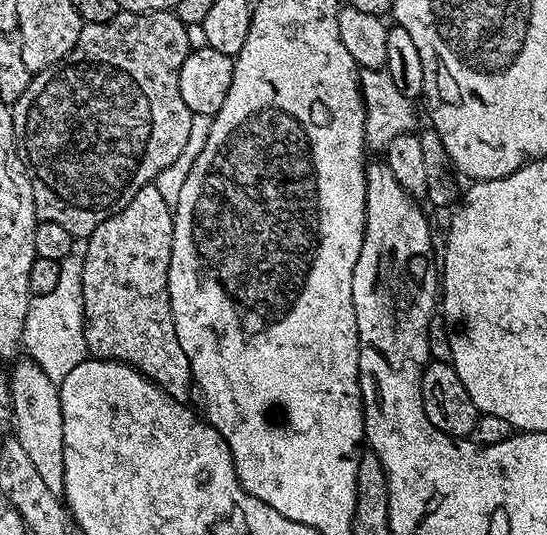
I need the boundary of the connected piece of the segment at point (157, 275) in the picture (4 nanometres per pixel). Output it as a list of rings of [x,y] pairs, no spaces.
[[[157,183],[144,186],[136,194],[136,198],[132,198],[132,202],[128,202],[128,206],[124,206],[124,210],[112,214],[112,218],[108,218],[104,222],[100,222],[100,226],[96,226],[94,233],[85,241],[86,252],[84,251],[82,256],[82,265],[84,266],[84,314],[86,315],[84,338],[86,339],[87,353],[91,357],[100,360],[120,360],[123,364],[131,364],[135,370],[148,377],[156,386],[164,389],[172,398],[186,402],[191,399],[189,397],[190,388],[192,392],[192,385],[195,383],[195,379],[188,362],[188,354],[184,354],[184,346],[180,346],[180,342],[176,338],[176,326],[172,318],[172,306],[170,305],[170,295],[168,294],[168,266],[172,258],[173,237],[174,214],[172,205],[164,202]]]

